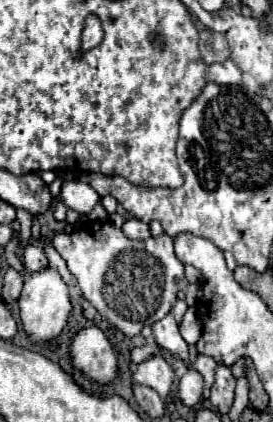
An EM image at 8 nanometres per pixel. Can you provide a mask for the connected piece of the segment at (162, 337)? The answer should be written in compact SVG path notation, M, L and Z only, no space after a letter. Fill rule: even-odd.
M167 314L165 318L161 318L159 322L153 324L153 332L157 338L157 344L165 350L171 350L173 354L177 354L181 360L187 360L187 342L183 340L179 326L175 322L175 318L171 314Z

